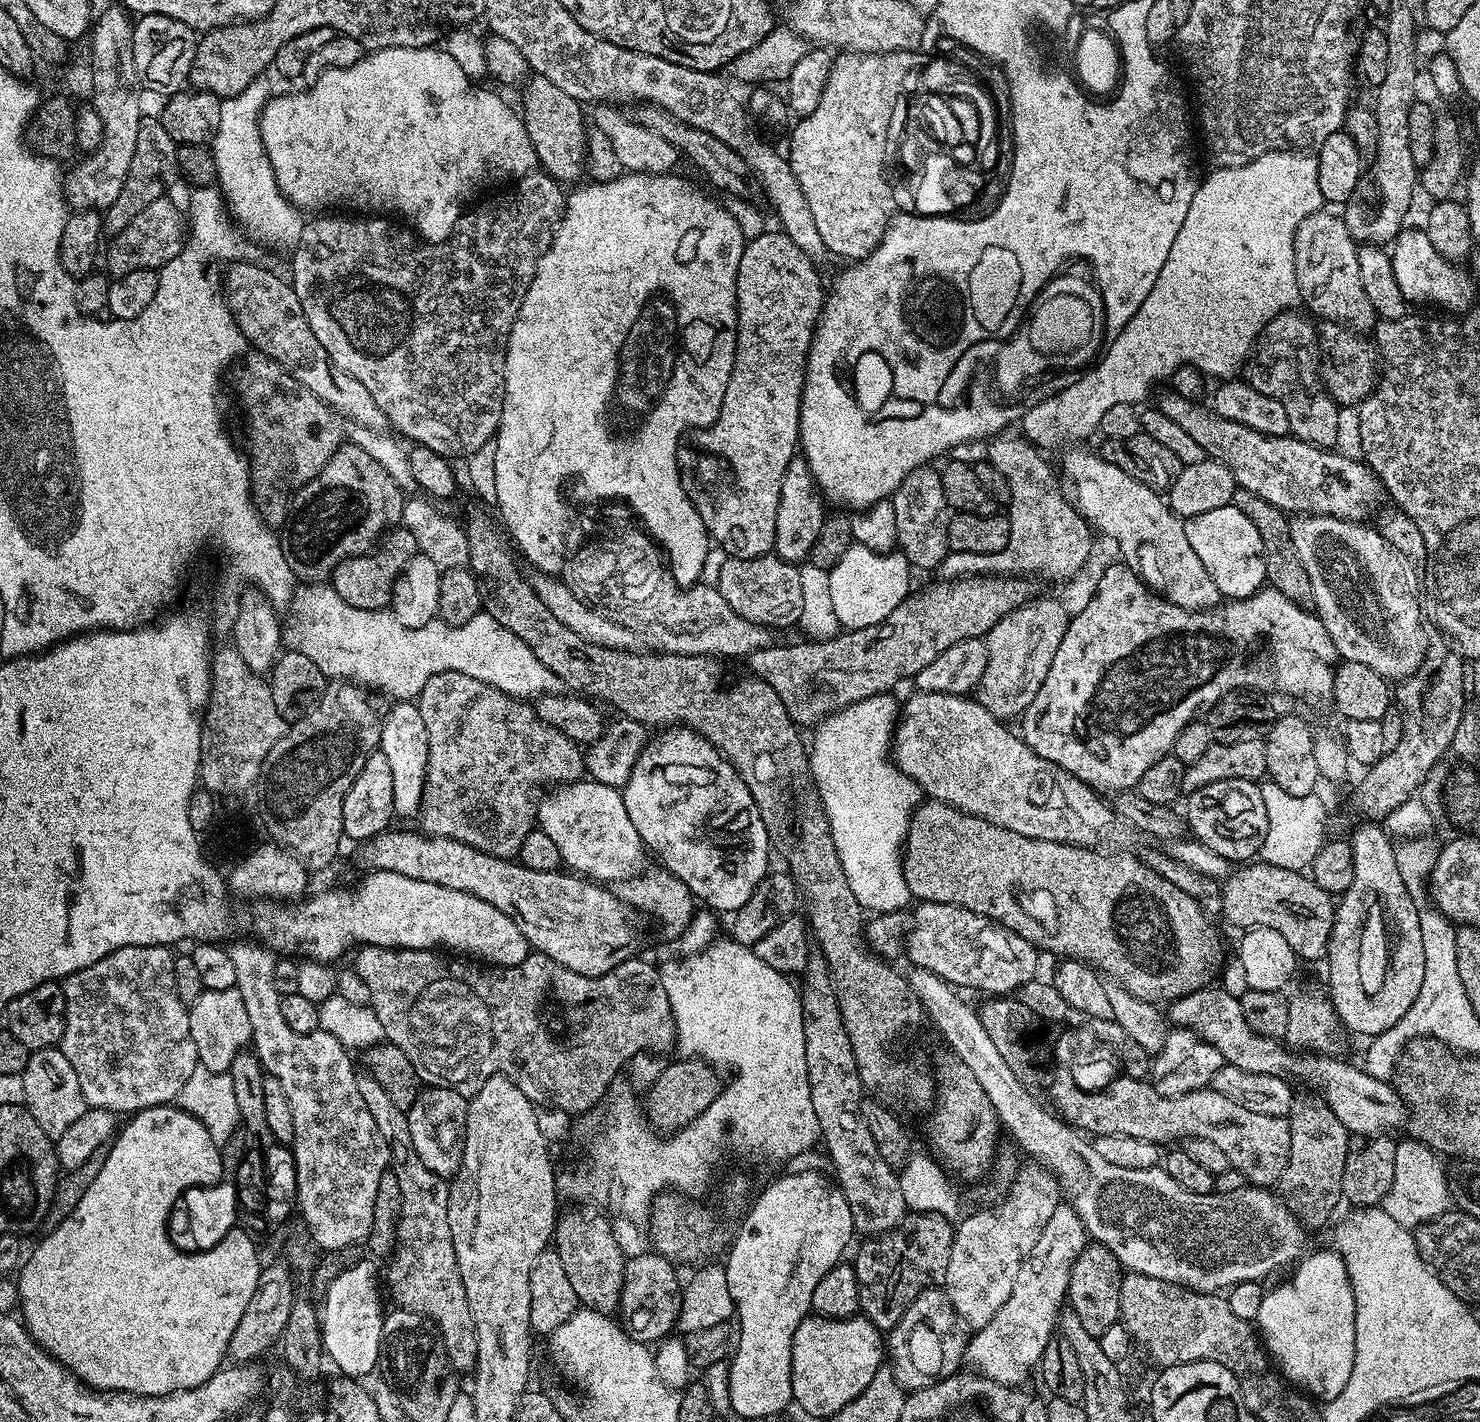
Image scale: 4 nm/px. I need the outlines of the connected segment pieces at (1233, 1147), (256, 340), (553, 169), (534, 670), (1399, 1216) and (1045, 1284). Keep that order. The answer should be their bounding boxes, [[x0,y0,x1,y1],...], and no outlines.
[[1050,1066,1290,1186],[222,260,326,372],[519,75,588,182],[282,583,562,702],[1382,1142,1450,1230],[963,1203,1088,1386]]

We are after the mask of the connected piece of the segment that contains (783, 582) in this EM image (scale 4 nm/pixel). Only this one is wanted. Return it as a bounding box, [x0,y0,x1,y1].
[718,554,802,630]

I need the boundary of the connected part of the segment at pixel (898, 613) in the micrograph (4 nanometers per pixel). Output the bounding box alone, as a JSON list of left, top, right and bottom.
[746,576,1033,726]

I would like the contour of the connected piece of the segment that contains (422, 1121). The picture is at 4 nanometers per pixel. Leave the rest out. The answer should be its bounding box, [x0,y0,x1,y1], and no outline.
[407,1087,469,1178]

